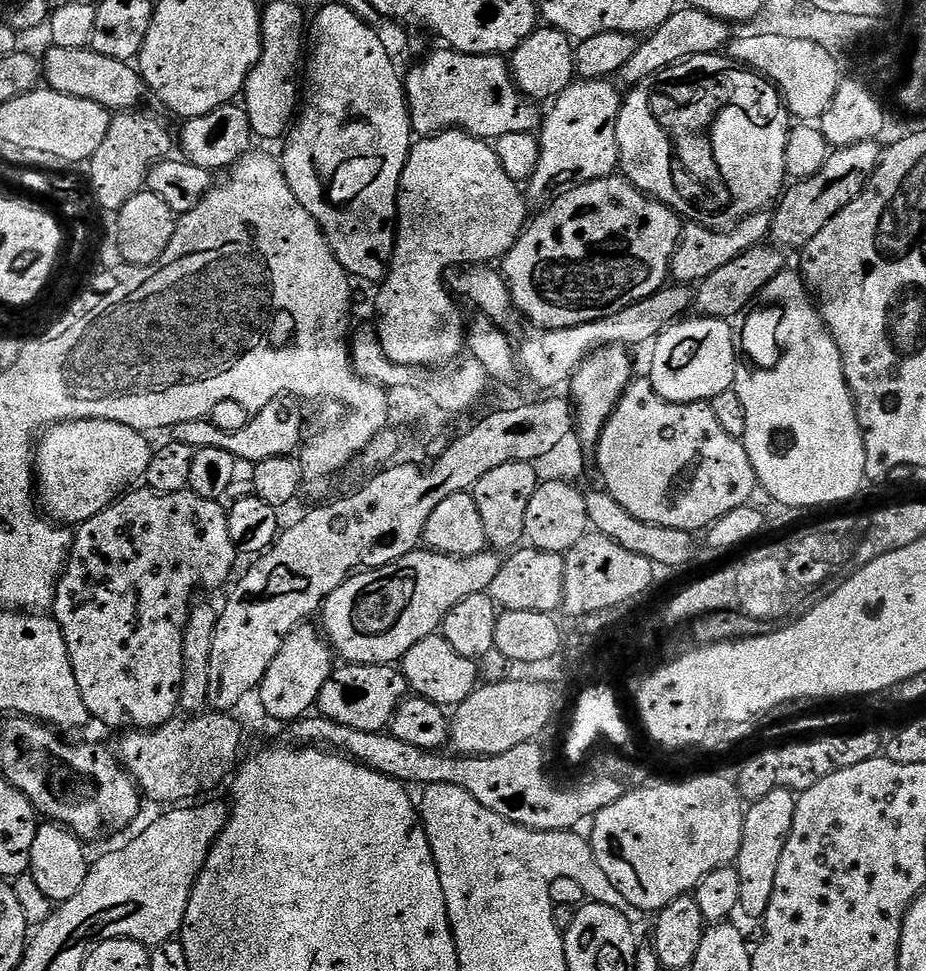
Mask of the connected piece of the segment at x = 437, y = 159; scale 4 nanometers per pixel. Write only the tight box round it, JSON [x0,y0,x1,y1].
[376,130,530,365]

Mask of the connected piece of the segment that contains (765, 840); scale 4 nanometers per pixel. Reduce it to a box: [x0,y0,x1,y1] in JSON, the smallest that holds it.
[734,788,797,918]

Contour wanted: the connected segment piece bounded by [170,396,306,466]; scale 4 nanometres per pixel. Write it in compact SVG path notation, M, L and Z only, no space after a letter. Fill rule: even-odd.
M282 396L272 400L261 412L255 413L242 430L223 432L214 426L211 419L191 420L178 422L170 429L171 442L182 442L182 446L190 446L193 450L201 448L221 448L236 457L237 461L249 460L249 465L254 466L266 458L275 456L292 456L301 447L305 439L304 416L300 413L301 401L291 397Z

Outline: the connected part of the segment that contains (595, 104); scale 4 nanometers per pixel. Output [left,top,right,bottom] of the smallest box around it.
[530,78,622,196]

